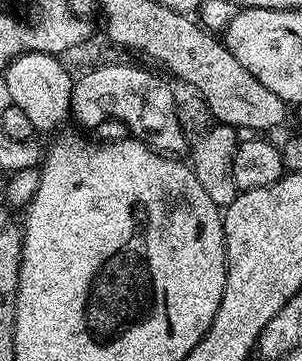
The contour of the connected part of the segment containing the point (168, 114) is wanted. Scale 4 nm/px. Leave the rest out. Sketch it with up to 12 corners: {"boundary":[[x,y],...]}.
{"boundary":[[128,63],[72,84],[71,118],[116,118],[161,155],[183,156],[173,84]]}

